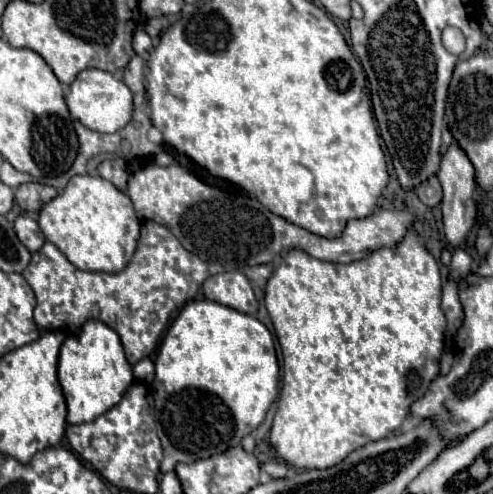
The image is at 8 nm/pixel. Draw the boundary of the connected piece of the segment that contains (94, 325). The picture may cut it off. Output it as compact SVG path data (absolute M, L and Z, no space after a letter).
M89 320L77 336L69 336L63 342L57 372L67 400L67 424L95 420L99 414L119 404L123 392L133 382L131 364L125 358L117 332L99 320Z

